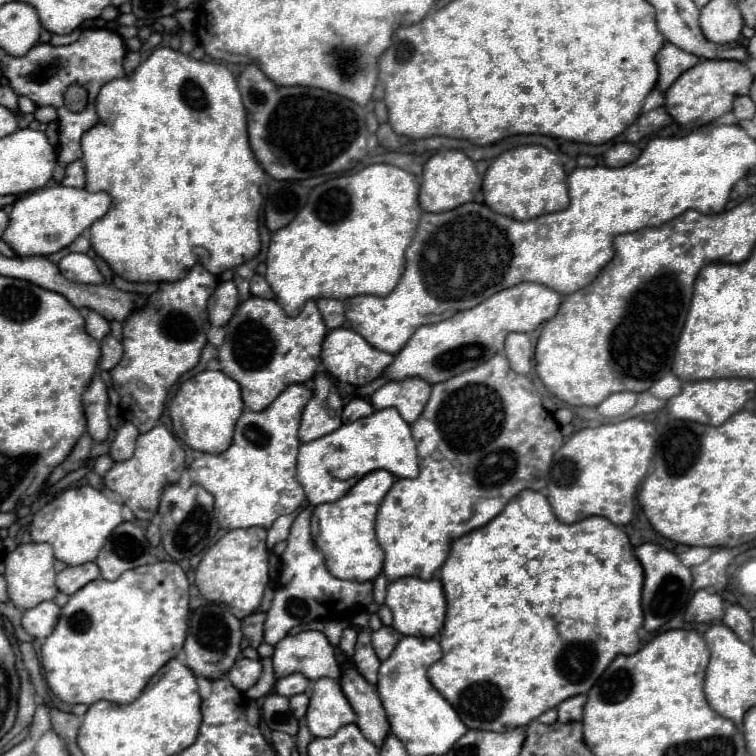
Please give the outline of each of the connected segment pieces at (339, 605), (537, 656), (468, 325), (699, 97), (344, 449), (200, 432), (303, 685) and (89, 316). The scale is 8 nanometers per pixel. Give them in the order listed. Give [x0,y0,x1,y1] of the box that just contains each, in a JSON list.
[[263,506,373,646],[427,490,643,732],[385,282,561,384],[665,60,753,128],[297,408,419,506],[169,370,243,454],[275,674,309,696],[79,308,109,340]]

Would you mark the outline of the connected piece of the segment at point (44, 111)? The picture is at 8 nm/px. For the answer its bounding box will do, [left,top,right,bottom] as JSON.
[35,106,57,122]

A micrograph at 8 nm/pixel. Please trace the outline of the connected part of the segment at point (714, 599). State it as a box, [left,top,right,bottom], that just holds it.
[685,590,725,622]

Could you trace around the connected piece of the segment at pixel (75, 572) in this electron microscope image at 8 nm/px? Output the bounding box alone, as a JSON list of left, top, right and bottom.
[57,562,99,594]

